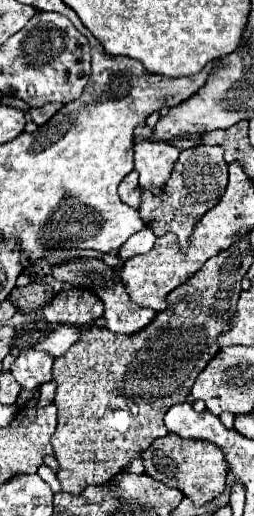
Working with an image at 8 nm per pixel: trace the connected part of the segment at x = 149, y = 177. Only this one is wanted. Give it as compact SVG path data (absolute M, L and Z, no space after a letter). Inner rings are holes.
M138 141L134 145L134 169L140 175L140 187L160 195L170 179L180 149L162 141Z

